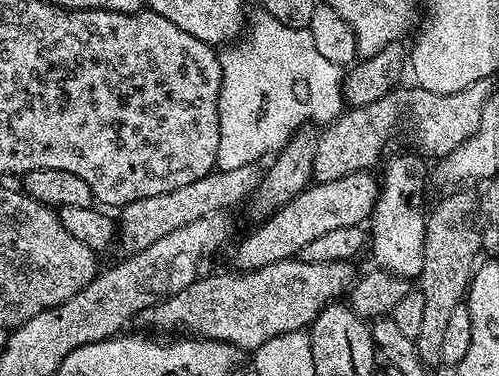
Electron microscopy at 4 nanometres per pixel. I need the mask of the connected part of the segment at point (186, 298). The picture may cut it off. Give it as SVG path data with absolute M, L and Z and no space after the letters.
M289 259L247 271L216 273L213 277L200 275L190 283L190 287L178 291L178 295L170 295L166 300L158 302L157 305L143 309L138 321L139 324L142 323L148 328L145 330L156 335L187 335L206 341L230 343L239 349L254 351L258 347L262 347L262 343L266 343L278 335L307 330L313 319L326 306L333 304L339 298L336 296L340 292L343 294L353 284L352 267L354 267L352 261L310 263L299 259Z

